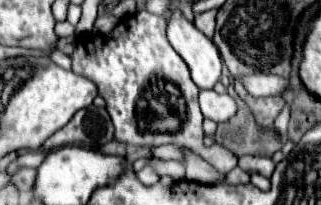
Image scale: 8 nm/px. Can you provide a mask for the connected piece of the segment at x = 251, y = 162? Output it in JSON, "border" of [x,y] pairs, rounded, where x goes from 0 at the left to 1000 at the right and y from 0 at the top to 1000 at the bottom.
{"border":[[[748,761],[741,810],[766,839],[804,839],[829,868],[841,868],[847,839],[854,839],[847,771],[822,771],[822,761]]]}

